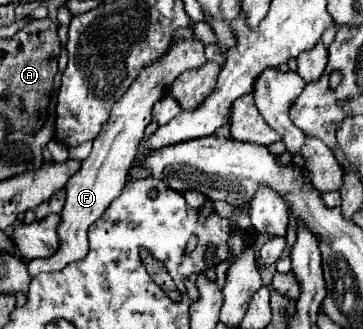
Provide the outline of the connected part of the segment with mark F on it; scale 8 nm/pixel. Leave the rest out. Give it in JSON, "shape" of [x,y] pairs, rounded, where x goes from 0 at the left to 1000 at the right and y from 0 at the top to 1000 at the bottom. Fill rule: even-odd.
{"shape":[[[540,112],[523,119],[479,119],[468,155],[452,161],[452,173],[430,179],[419,204],[402,204],[397,222],[375,234],[364,264],[353,264],[347,289],[336,289],[331,307],[320,307],[320,325],[309,325],[309,350],[298,356],[298,374],[287,374],[275,410],[259,422],[259,447],[248,477],[226,495],[220,520],[182,556],[182,623],[165,647],[165,684],[160,684],[160,763],[132,787],[88,787],[83,793],[83,836],[105,830],[143,830],[171,824],[187,799],[231,787],[242,775],[242,690],[281,660],[281,647],[298,635],[298,623],[336,587],[353,514],[380,465],[380,435],[397,422],[397,392],[419,368],[419,325],[441,295],[457,283],[463,264],[490,240],[496,222],[518,210],[545,210],[567,191],[562,173],[562,131]]]}

